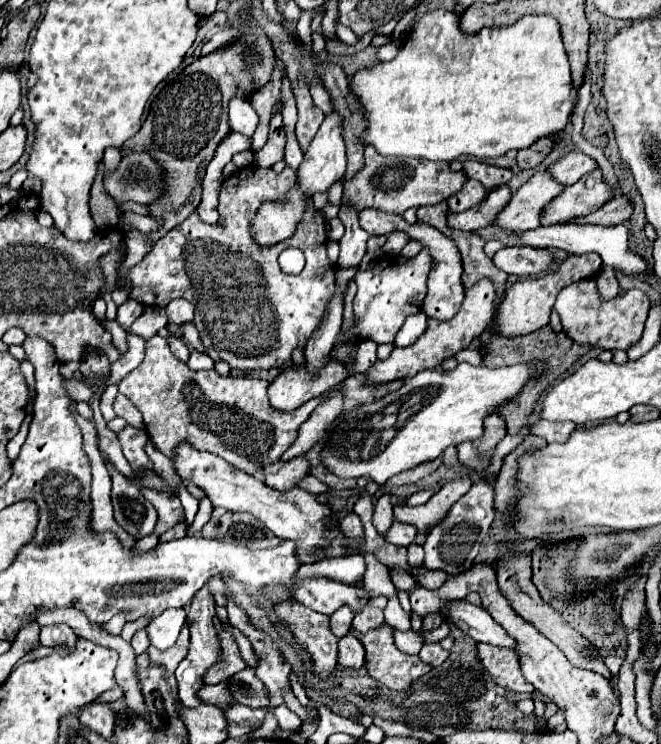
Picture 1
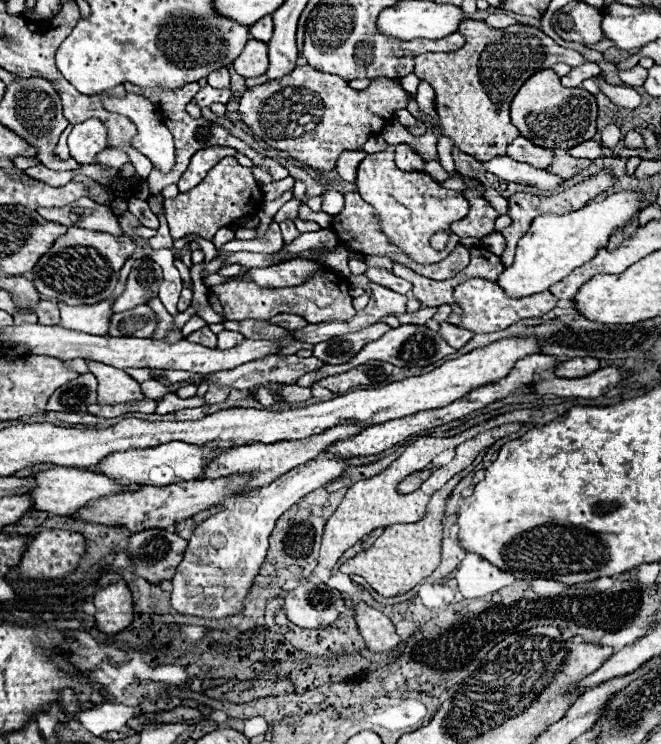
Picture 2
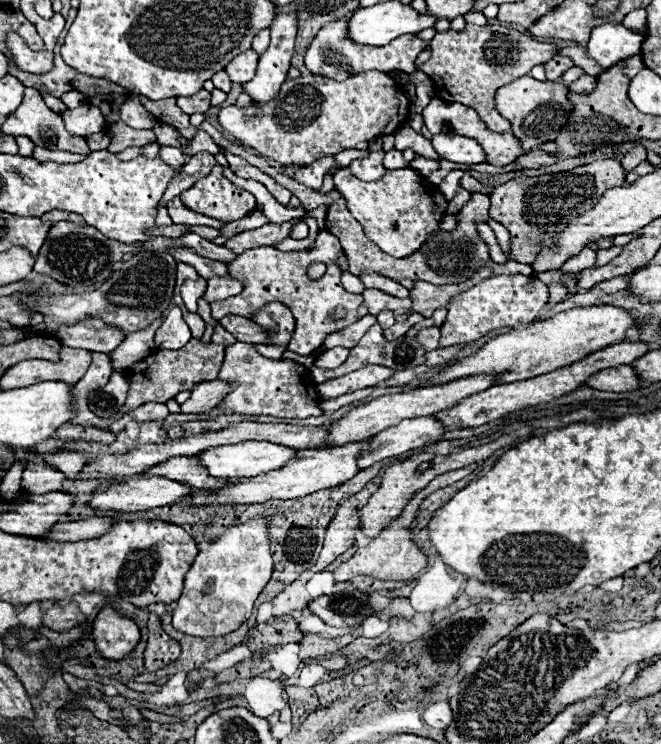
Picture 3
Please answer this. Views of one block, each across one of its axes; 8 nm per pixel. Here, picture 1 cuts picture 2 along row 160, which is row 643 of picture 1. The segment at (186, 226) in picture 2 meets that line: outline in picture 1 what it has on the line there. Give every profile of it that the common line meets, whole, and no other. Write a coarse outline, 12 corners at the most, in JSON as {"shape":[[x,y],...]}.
{"shape":[[214,616],[220,640],[220,660],[202,680],[218,684],[244,670],[248,662],[240,656],[234,636]]}

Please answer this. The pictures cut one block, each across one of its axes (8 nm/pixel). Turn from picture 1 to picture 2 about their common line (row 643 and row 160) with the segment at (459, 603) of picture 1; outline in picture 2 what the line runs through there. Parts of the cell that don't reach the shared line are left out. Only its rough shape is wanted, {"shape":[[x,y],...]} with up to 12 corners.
{"shape":[[508,156],[482,162],[500,180],[554,190],[560,176]]}

